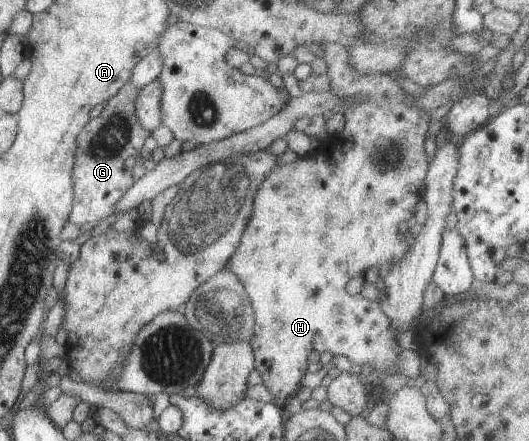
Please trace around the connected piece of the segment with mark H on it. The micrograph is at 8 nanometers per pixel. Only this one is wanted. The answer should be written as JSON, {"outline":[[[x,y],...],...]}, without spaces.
{"outline":[[[327,44],[323,47],[324,54],[322,55],[324,62],[327,66],[327,75],[331,82],[331,93],[335,94],[337,97],[343,98],[344,100],[351,100],[352,102],[355,101],[354,104],[350,104],[347,107],[347,110],[344,113],[345,119],[346,119],[346,125],[344,125],[344,131],[338,135],[333,135],[327,139],[320,141],[320,145],[317,148],[317,155],[320,156],[319,158],[315,158],[314,156],[305,156],[299,159],[296,159],[294,163],[288,163],[288,165],[277,165],[277,167],[271,172],[268,173],[268,176],[266,177],[266,180],[264,183],[262,183],[261,189],[257,192],[257,195],[255,196],[254,201],[254,212],[251,216],[250,222],[247,224],[247,227],[245,228],[245,231],[243,232],[240,244],[238,245],[238,248],[236,249],[236,252],[234,255],[230,257],[230,260],[228,261],[228,264],[224,267],[226,270],[232,271],[237,277],[238,280],[243,284],[243,287],[245,288],[245,291],[247,292],[249,301],[251,302],[251,305],[253,307],[253,313],[254,313],[254,325],[253,325],[253,333],[248,339],[249,345],[252,347],[254,356],[255,356],[255,370],[258,371],[260,376],[262,376],[263,385],[266,386],[266,389],[274,396],[276,399],[282,399],[287,401],[291,397],[295,396],[298,392],[298,390],[302,387],[301,386],[301,379],[305,377],[307,374],[307,366],[308,364],[308,357],[311,354],[312,351],[318,351],[318,352],[331,352],[334,356],[341,355],[353,364],[353,366],[356,368],[356,370],[360,370],[365,364],[368,364],[372,367],[372,370],[375,371],[388,371],[389,369],[393,369],[395,373],[399,373],[400,366],[398,364],[399,361],[399,354],[401,351],[401,348],[399,346],[399,342],[397,341],[397,338],[395,336],[395,330],[392,328],[391,320],[388,317],[384,316],[384,313],[382,312],[381,306],[377,302],[371,302],[367,300],[363,300],[360,296],[350,296],[346,291],[346,285],[347,283],[357,276],[362,276],[365,274],[365,272],[372,266],[378,266],[380,262],[392,262],[392,264],[398,262],[401,258],[403,258],[407,252],[410,249],[410,245],[414,242],[414,238],[417,232],[414,233],[405,233],[404,235],[400,235],[397,233],[398,226],[400,223],[407,222],[410,218],[412,218],[415,215],[416,212],[416,205],[422,201],[423,194],[425,191],[425,178],[427,177],[427,172],[429,169],[429,163],[427,153],[425,150],[424,141],[426,139],[426,136],[429,131],[429,126],[431,126],[431,115],[430,113],[426,112],[425,110],[417,108],[413,104],[413,97],[408,96],[400,87],[398,81],[394,79],[390,74],[380,74],[380,73],[374,73],[374,74],[364,74],[361,72],[358,72],[352,64],[350,53],[347,51],[346,48],[344,48],[342,45],[339,44]]]}

